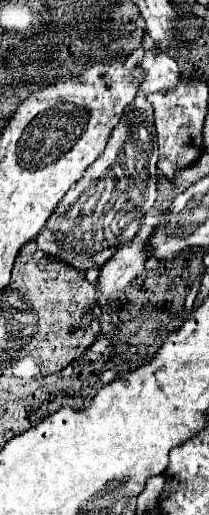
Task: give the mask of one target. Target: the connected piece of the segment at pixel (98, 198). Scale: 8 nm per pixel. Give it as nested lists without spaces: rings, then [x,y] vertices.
[[[146,52],[144,58],[140,60],[140,66],[144,70],[148,70],[144,82],[138,88],[134,102],[128,104],[124,108],[124,114],[120,118],[120,122],[116,124],[106,150],[102,152],[102,156],[84,172],[84,176],[72,186],[72,190],[66,192],[66,196],[60,200],[58,208],[52,214],[52,222],[50,228],[44,228],[40,232],[40,242],[44,244],[44,252],[52,258],[60,258],[72,266],[76,266],[78,270],[88,270],[92,266],[104,264],[108,262],[108,258],[112,258],[112,254],[118,250],[118,246],[124,246],[124,242],[132,240],[132,234],[136,234],[136,230],[140,228],[140,222],[144,218],[144,212],[148,212],[148,200],[156,198],[156,162],[158,162],[158,146],[156,146],[156,128],[154,128],[154,108],[148,102],[148,94],[152,92],[162,92],[162,90],[172,90],[178,80],[180,80],[180,70],[176,68],[174,58],[170,58],[168,54],[160,52],[158,56],[152,56],[152,52]]]

